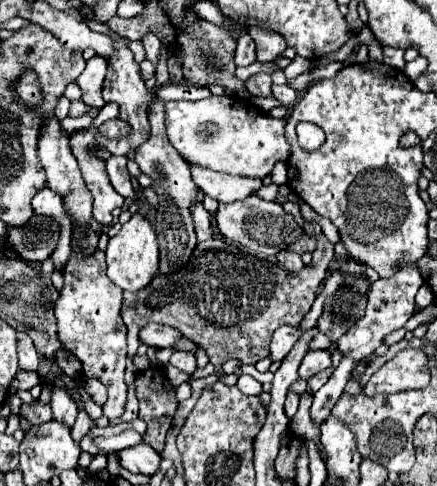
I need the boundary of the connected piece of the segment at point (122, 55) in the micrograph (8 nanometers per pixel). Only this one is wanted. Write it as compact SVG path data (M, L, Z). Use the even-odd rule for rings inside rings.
M110 32L108 34L110 38L114 38L114 56L108 56L106 58L106 64L108 64L108 70L106 70L106 78L104 78L104 84L102 84L102 98L104 102L114 102L118 104L120 112L118 112L118 118L128 122L130 124L130 134L124 136L124 138L106 138L106 136L98 136L98 142L114 156L126 156L128 150L136 150L150 134L150 124L148 124L148 116L146 116L146 104L150 102L150 96L152 92L146 90L144 86L144 80L140 78L140 66L136 64L130 48L126 46L126 40L120 38L118 34Z

